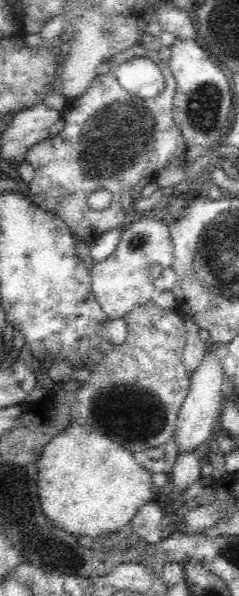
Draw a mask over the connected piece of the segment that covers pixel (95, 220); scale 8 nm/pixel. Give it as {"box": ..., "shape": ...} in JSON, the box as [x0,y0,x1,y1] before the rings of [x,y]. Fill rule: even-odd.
{"box":[25,43,187,245],"shape":[[[140,43],[126,49],[120,55],[111,58],[108,72],[97,74],[89,87],[80,96],[68,99],[62,109],[64,127],[55,136],[37,142],[29,153],[25,155],[34,169],[34,177],[28,185],[29,198],[43,209],[54,212],[63,220],[73,232],[78,241],[85,241],[91,245],[101,235],[111,229],[121,229],[131,217],[121,207],[120,198],[124,192],[133,192],[145,184],[153,185],[157,172],[168,165],[174,158],[181,158],[187,149],[187,140],[178,129],[174,121],[174,96],[176,95],[176,81],[169,69],[168,63],[157,59],[158,53],[145,49]],[[131,58],[149,58],[157,63],[164,75],[164,89],[153,99],[141,99],[128,92],[117,77],[115,69],[130,61]],[[107,189],[112,195],[110,205],[104,210],[93,210],[87,204],[87,199],[93,191]]]}

